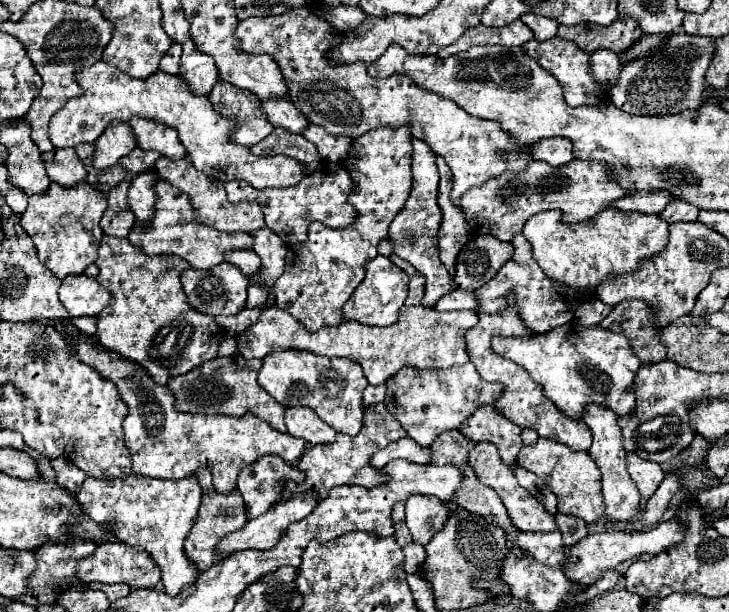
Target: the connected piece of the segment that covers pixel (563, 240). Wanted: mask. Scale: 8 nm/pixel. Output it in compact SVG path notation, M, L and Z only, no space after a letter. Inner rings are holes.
M614 208L598 212L580 224L562 224L560 212L540 212L524 224L524 236L532 244L534 258L544 274L576 290L598 286L612 274L628 274L640 268L642 258L650 258L666 248L668 224L658 216L628 214Z

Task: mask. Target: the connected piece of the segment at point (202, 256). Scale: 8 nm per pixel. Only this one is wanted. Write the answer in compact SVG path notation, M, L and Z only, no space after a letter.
M166 180L156 182L156 212L154 218L146 224L134 224L128 240L132 246L140 248L146 256L160 256L160 254L174 254L184 258L192 268L208 270L218 266L224 260L224 252L228 250L240 250L240 248L252 248L252 236L250 234L224 234L220 230L208 228L204 224L196 224L196 210L192 206L192 200L188 194L180 192Z

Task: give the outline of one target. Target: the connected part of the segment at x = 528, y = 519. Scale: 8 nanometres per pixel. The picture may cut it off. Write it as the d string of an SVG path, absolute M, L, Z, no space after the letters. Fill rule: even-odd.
M476 444L470 454L468 454L468 464L472 466L474 474L478 476L478 480L484 484L484 486L490 486L498 492L500 500L504 502L504 506L508 508L508 514L512 518L512 522L520 528L520 530L526 530L526 532L554 532L556 530L556 522L554 522L554 516L548 514L540 502L528 492L524 490L522 486L518 486L516 482L516 476L512 474L512 470L508 470L508 466L504 466L504 462L500 462L500 454L496 450L496 446L492 444Z

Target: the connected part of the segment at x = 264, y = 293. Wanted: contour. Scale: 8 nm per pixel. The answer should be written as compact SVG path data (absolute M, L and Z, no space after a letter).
M258 284L248 286L248 308L260 308L262 310L266 300L268 300L268 290L264 290Z

